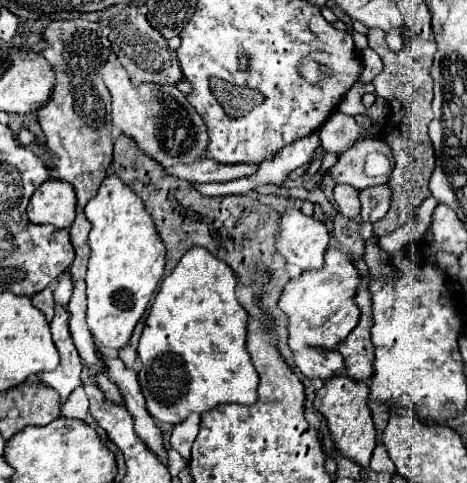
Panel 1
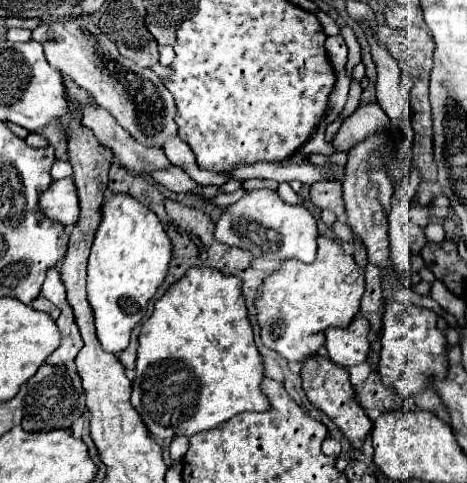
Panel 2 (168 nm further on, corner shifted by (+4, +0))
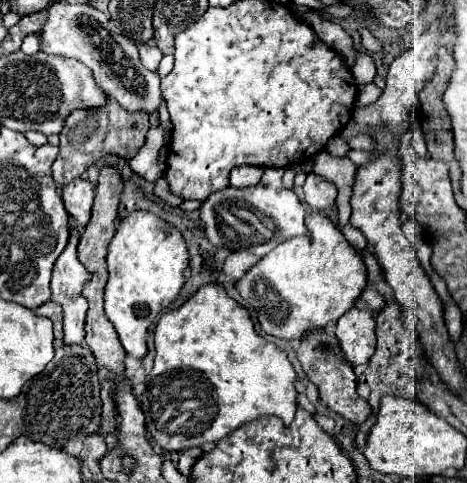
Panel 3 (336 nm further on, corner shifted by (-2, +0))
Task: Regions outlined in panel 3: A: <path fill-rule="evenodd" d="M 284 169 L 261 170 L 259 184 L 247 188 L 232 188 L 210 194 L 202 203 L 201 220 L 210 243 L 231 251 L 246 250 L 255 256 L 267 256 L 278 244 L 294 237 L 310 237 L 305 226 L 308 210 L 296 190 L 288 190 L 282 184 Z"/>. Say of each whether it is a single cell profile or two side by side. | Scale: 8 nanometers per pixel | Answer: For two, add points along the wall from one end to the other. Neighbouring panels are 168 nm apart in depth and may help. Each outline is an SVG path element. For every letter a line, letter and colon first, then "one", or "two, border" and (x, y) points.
A: one

